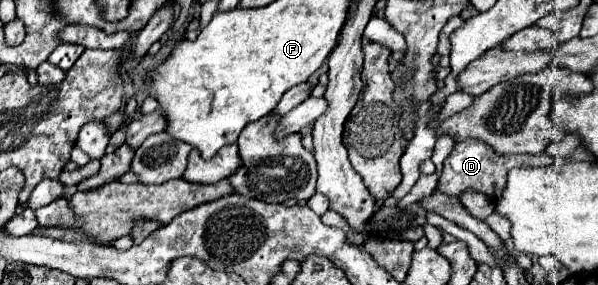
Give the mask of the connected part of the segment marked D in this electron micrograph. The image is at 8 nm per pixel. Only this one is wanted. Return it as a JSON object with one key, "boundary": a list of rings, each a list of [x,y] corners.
{"boundary":[[[467,139],[457,143],[453,153],[447,157],[437,189],[447,195],[459,195],[467,189],[481,191],[491,201],[495,201],[499,199],[499,195],[503,195],[503,187],[507,185],[507,173],[513,167],[533,167],[533,165],[551,165],[551,163],[553,159],[543,159],[543,155],[497,155],[486,143],[477,139]]]}

